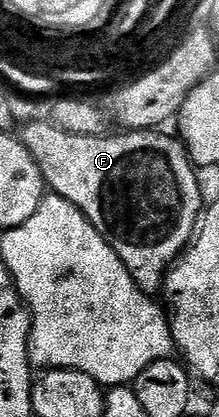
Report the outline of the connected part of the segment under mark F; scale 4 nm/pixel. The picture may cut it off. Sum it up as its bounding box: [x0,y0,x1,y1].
[18,119,202,294]

